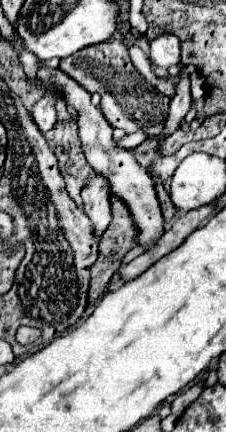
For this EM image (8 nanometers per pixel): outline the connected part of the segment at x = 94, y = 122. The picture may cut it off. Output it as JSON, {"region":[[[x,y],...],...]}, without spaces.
{"region":[[[40,68],[38,70],[38,78],[42,80],[52,80],[54,88],[62,88],[62,94],[66,98],[66,104],[74,106],[78,110],[78,134],[80,134],[80,140],[82,140],[82,150],[84,150],[84,156],[86,156],[86,162],[96,170],[100,172],[102,176],[106,176],[112,184],[112,192],[124,200],[126,208],[130,208],[130,214],[134,216],[134,226],[138,228],[138,236],[136,236],[136,244],[140,246],[154,246],[158,242],[158,238],[162,236],[164,232],[164,218],[162,218],[162,212],[160,212],[160,204],[158,204],[158,198],[156,198],[156,190],[154,190],[154,180],[146,174],[146,170],[134,160],[134,156],[130,156],[132,152],[130,150],[122,150],[122,148],[116,148],[116,142],[112,138],[112,126],[108,124],[108,120],[104,118],[102,110],[92,106],[90,102],[90,94],[80,88],[74,80],[70,80],[70,76],[66,76],[64,72],[60,72],[58,68],[56,70],[50,70],[50,68]]]}

